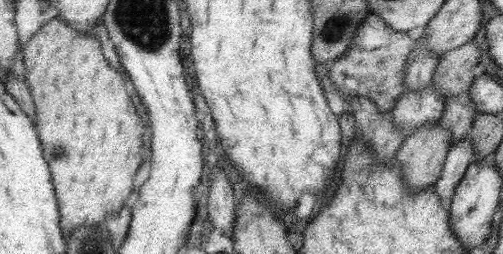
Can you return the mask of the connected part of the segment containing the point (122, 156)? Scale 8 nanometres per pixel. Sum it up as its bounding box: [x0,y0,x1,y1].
[20,16,146,236]

